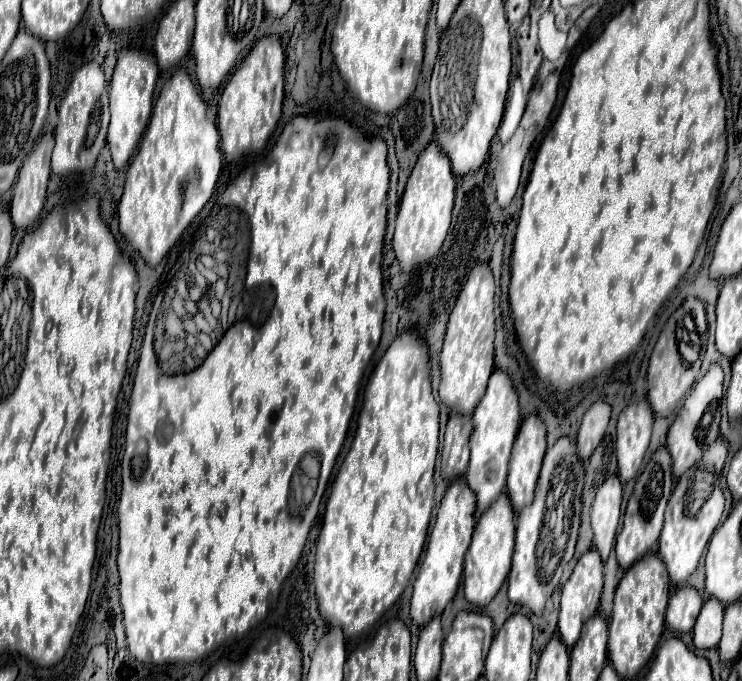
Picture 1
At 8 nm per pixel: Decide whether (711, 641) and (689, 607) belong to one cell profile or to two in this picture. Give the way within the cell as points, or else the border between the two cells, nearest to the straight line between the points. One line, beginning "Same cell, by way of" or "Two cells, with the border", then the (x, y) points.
Two cells, with the border (692, 632), (693, 628), (695, 627), (695, 622), (699, 617), (701, 608), (703, 607), (706, 598)

